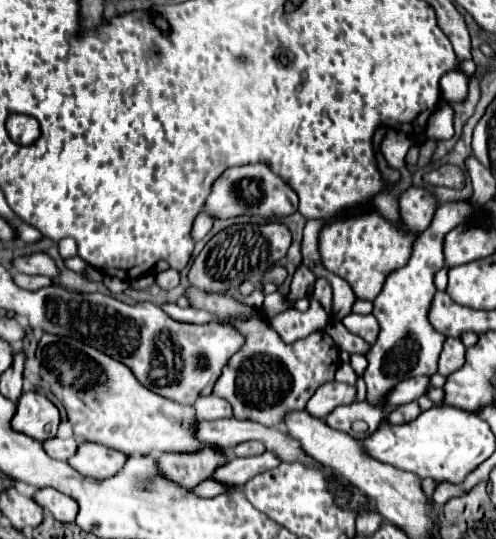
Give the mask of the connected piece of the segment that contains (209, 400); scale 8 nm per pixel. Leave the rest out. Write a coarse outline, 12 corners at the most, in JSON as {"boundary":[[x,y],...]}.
{"boundary":[[213,393],[195,401],[203,421],[233,417],[229,401]]}

